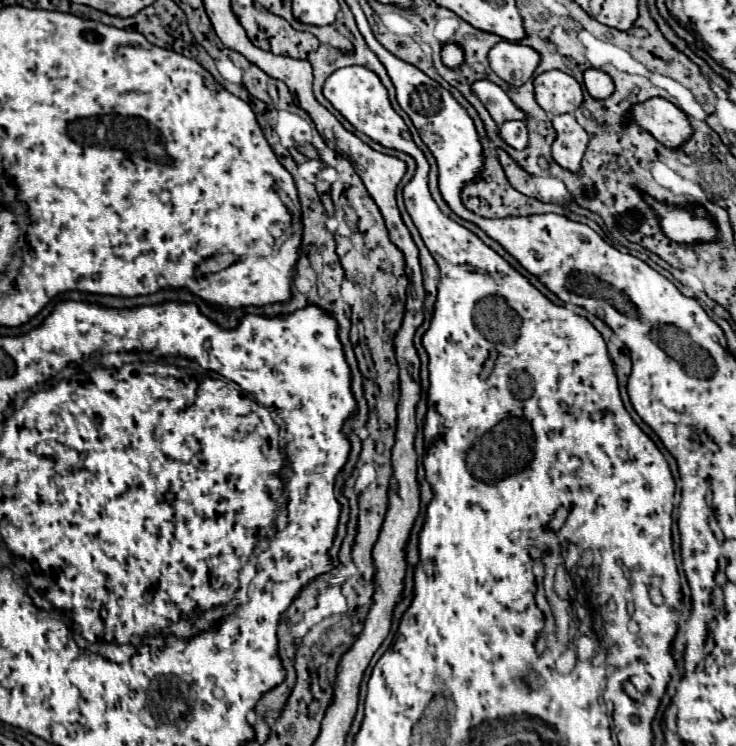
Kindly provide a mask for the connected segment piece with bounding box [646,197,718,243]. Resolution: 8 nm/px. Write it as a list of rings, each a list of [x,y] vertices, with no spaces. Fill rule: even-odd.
[[[646,197],[650,207],[660,217],[660,225],[666,237],[676,243],[696,243],[696,241],[710,241],[718,235],[714,219],[700,219],[694,217],[690,211],[682,207],[670,207]]]

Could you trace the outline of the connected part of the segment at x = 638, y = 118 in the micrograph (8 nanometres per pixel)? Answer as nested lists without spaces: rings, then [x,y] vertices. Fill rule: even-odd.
[[[652,97],[636,105],[632,113],[634,121],[668,149],[682,147],[694,135],[688,115],[668,99]]]

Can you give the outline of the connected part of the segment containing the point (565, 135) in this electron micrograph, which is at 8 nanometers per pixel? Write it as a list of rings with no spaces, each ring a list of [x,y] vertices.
[[[558,115],[556,131],[558,131],[558,139],[554,141],[554,147],[552,147],[552,159],[560,167],[578,175],[582,169],[580,165],[582,153],[584,153],[584,147],[588,145],[588,133],[576,123],[572,115]]]

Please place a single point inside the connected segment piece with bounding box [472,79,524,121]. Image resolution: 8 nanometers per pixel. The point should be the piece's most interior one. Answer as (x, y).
(495, 100)

